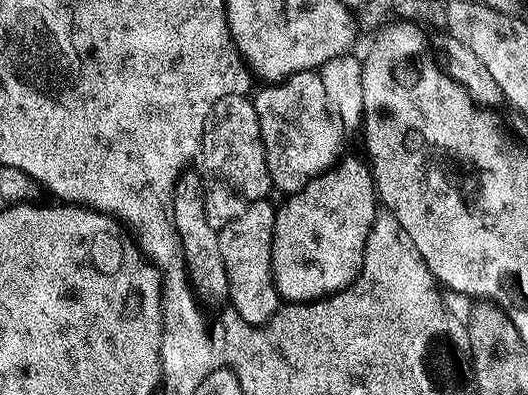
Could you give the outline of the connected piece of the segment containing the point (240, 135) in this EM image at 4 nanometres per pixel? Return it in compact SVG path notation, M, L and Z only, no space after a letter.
M244 94L224 96L214 108L217 118L213 118L209 134L201 134L201 141L205 144L205 166L217 170L217 174L225 174L229 182L237 182L245 194L259 194L266 199L274 181L267 168L265 145L261 139L261 114L254 99Z

